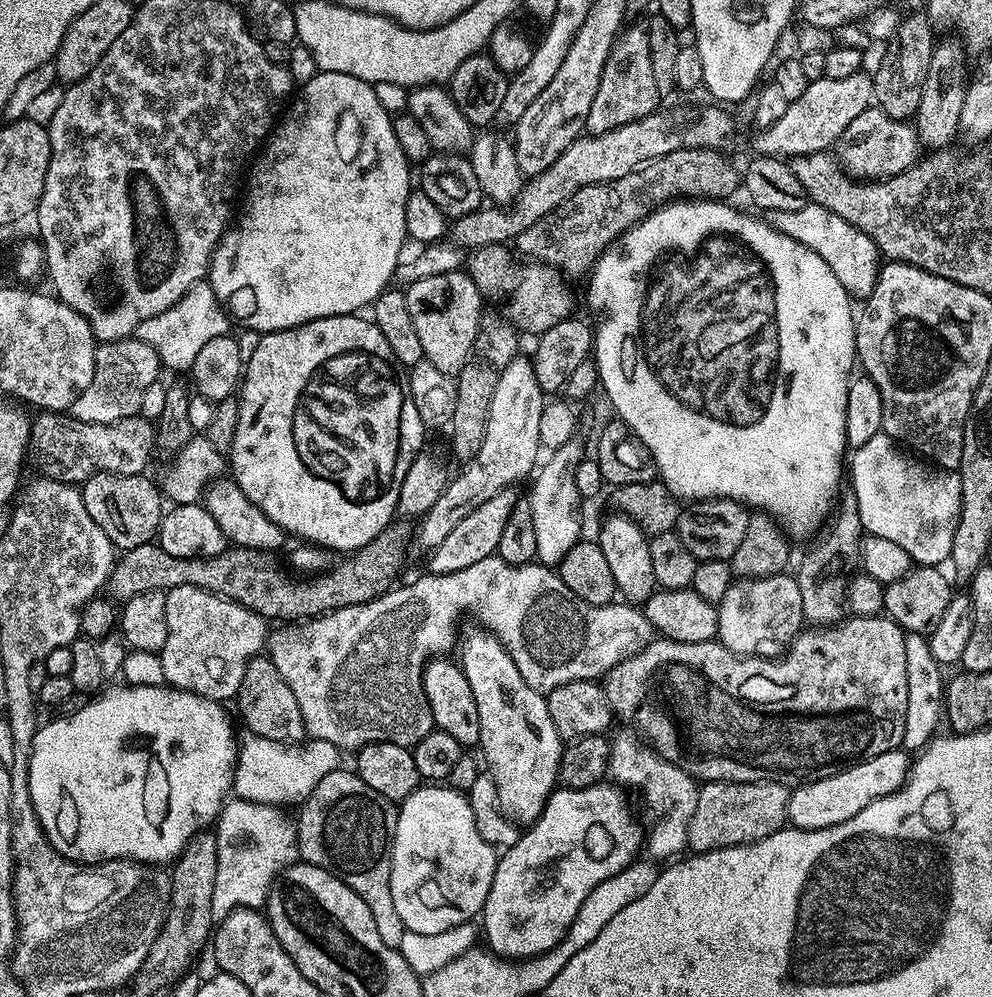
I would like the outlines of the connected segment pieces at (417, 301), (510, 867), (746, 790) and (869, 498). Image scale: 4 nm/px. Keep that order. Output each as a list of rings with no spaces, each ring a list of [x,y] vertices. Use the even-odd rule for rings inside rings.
[[[461,270],[415,280],[407,285],[406,295],[410,318],[414,318],[418,338],[422,341],[424,359],[438,366],[442,374],[453,378],[459,376],[462,366],[466,366],[466,358],[474,346],[474,338],[482,323],[480,307],[486,304],[486,300],[480,295],[478,286],[467,271]]]
[[[601,782],[589,788],[557,787],[546,802],[542,814],[533,824],[521,831],[514,846],[499,853],[494,870],[494,882],[482,913],[484,936],[488,939],[487,947],[495,955],[509,961],[529,960],[531,956],[546,954],[570,930],[582,902],[586,902],[590,890],[606,878],[614,878],[637,859],[636,851],[641,851],[646,836],[632,821],[632,812],[624,801],[625,793],[619,787],[608,782]]]
[[[763,780],[762,782],[708,782],[700,788],[698,806],[688,827],[688,848],[693,853],[709,852],[715,848],[729,848],[739,844],[753,844],[755,840],[774,834],[785,827],[788,819],[789,785]]]
[[[883,430],[874,434],[870,442],[858,446],[851,456],[851,495],[856,501],[861,529],[869,536],[887,538],[902,546],[913,565],[943,565],[954,546],[954,530],[960,517],[959,471],[941,470],[913,458]]]

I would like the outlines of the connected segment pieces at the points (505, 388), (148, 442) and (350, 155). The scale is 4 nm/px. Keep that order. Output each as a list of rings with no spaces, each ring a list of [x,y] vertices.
[[[517,358],[502,370],[502,378],[498,378],[498,386],[494,386],[494,398],[490,398],[490,410],[486,422],[486,438],[482,442],[482,450],[474,454],[472,460],[463,465],[461,476],[453,475],[449,479],[446,490],[434,506],[421,520],[414,542],[430,552],[442,544],[443,539],[458,526],[470,510],[478,510],[482,502],[494,498],[503,488],[519,485],[519,480],[537,467],[536,455],[542,452],[539,440],[539,419],[546,403],[546,393],[540,389],[534,378],[534,366],[531,359]]]
[[[58,412],[39,413],[32,420],[32,442],[30,456],[36,459],[43,475],[49,480],[83,485],[99,472],[139,476],[145,471],[148,459],[154,456],[156,447],[156,428],[153,421],[141,414],[122,418],[113,424],[95,424],[76,420],[71,414]]]
[[[317,71],[308,82],[299,85],[298,95],[291,101],[291,104],[283,113],[279,123],[275,125],[274,131],[263,145],[262,151],[255,157],[254,163],[251,165],[251,168],[253,167],[252,213],[242,217],[240,221],[237,219],[225,232],[220,239],[220,245],[214,250],[206,277],[206,283],[214,290],[218,302],[224,305],[224,311],[228,313],[229,317],[235,323],[237,320],[238,323],[253,328],[256,334],[281,332],[318,318],[346,316],[367,309],[372,301],[378,299],[393,283],[396,270],[402,263],[400,251],[403,250],[404,244],[406,245],[408,240],[408,231],[404,225],[404,211],[408,195],[414,191],[414,172],[408,159],[402,154],[402,146],[398,146],[398,138],[394,138],[392,116],[378,102],[373,85],[352,77],[350,74]]]

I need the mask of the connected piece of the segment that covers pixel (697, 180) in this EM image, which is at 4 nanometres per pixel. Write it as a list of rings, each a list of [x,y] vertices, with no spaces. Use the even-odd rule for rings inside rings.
[[[683,147],[674,150],[668,156],[651,160],[649,164],[635,168],[633,172],[626,174],[626,178],[614,178],[610,182],[582,186],[582,190],[570,194],[570,198],[566,198],[566,202],[562,202],[562,206],[550,210],[550,214],[546,214],[546,218],[538,218],[538,222],[534,222],[534,226],[522,230],[522,234],[517,236],[514,241],[514,247],[524,255],[521,257],[535,258],[539,263],[557,270],[565,270],[564,268],[591,269],[609,244],[612,244],[627,228],[633,228],[649,212],[656,211],[661,204],[671,201],[673,198],[699,198],[724,202],[732,198],[728,196],[734,195],[736,191],[740,192],[742,188],[741,169],[736,169],[723,156],[724,154],[719,148]]]

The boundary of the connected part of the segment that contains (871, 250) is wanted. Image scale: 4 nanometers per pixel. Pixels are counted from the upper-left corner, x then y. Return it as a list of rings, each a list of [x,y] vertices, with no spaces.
[[[811,202],[798,210],[768,212],[766,219],[770,227],[777,228],[782,234],[802,242],[802,246],[814,250],[814,254],[818,254],[818,258],[822,258],[822,262],[826,262],[826,266],[834,270],[834,278],[842,282],[849,296],[867,298],[872,293],[876,280],[880,277],[882,257],[876,249],[876,243],[862,234],[858,226],[850,226],[850,222],[838,218],[838,214]]]

